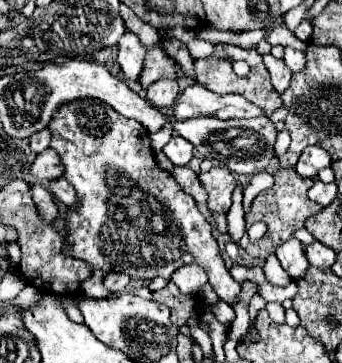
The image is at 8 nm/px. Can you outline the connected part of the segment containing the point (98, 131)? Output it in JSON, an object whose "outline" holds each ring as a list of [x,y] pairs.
{"outline":[[[83,98],[61,106],[47,128],[51,130],[51,148],[57,150],[65,166],[63,176],[77,192],[77,206],[71,206],[65,216],[65,252],[71,258],[87,262],[93,272],[123,272],[133,280],[145,282],[157,276],[169,280],[177,268],[199,264],[207,272],[217,296],[227,304],[235,302],[241,284],[235,282],[227,270],[219,242],[213,236],[213,226],[199,212],[193,196],[183,192],[177,180],[157,166],[153,148],[149,146],[149,132],[137,120],[117,114],[101,100]]]}

